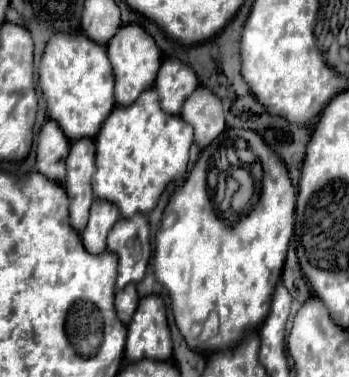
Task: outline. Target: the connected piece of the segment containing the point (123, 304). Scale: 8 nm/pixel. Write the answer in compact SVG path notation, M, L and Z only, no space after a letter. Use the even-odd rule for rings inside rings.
M129 284L129 288L123 288L117 292L115 310L117 310L117 316L123 324L131 322L135 310L137 310L137 304L139 304L139 294L137 294L135 284Z

